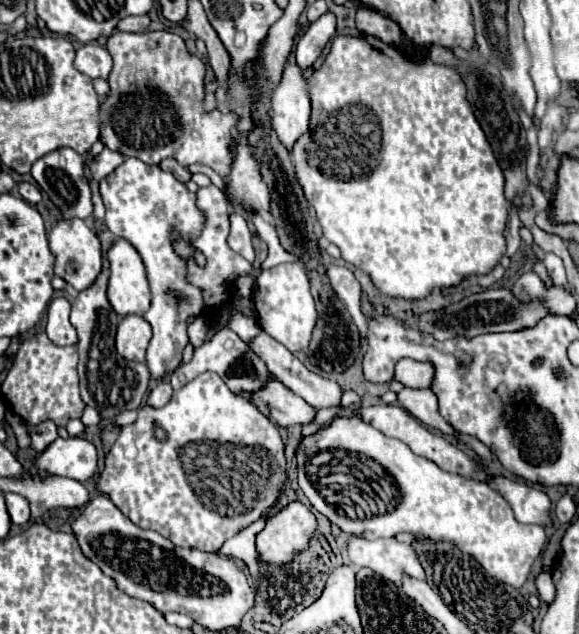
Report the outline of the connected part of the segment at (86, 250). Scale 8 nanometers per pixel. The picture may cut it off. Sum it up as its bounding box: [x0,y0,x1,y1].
[48,218,102,292]

